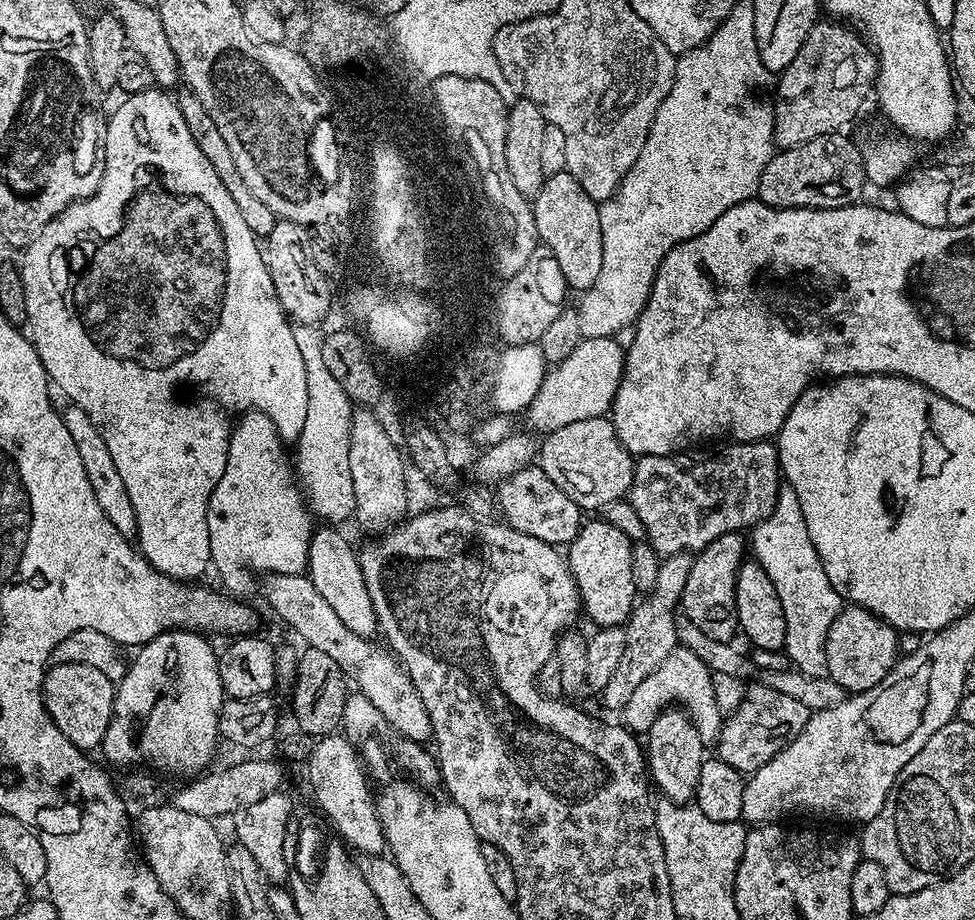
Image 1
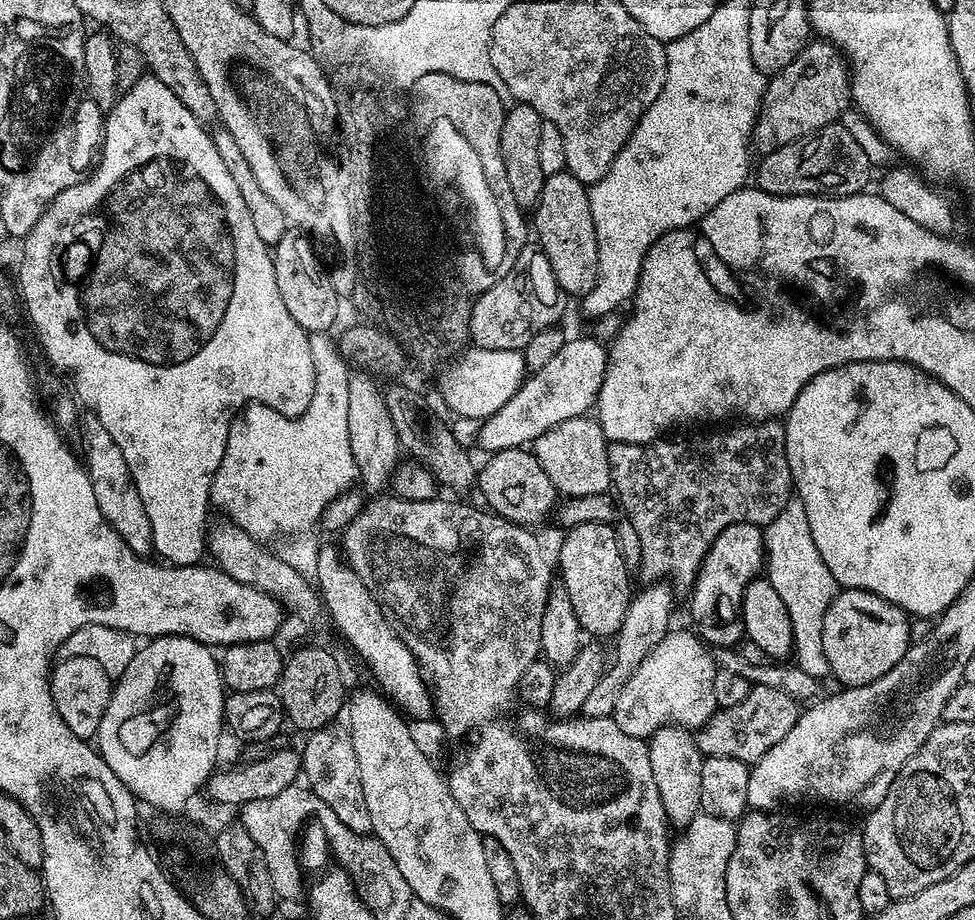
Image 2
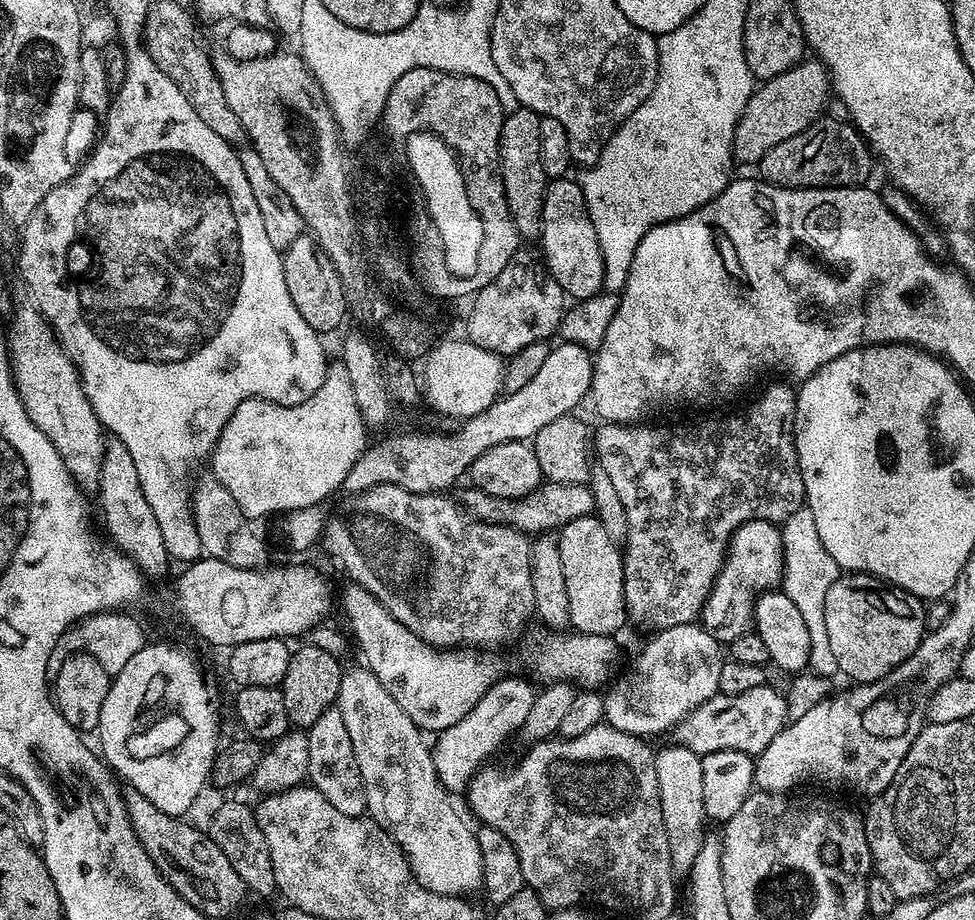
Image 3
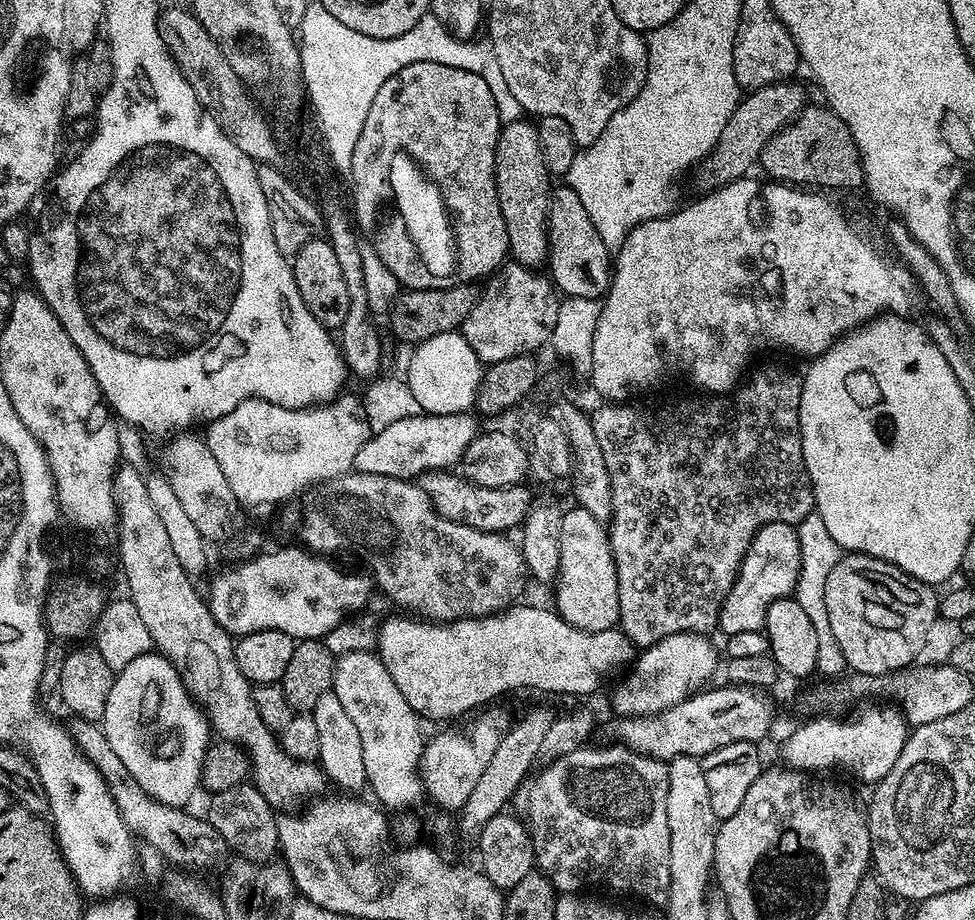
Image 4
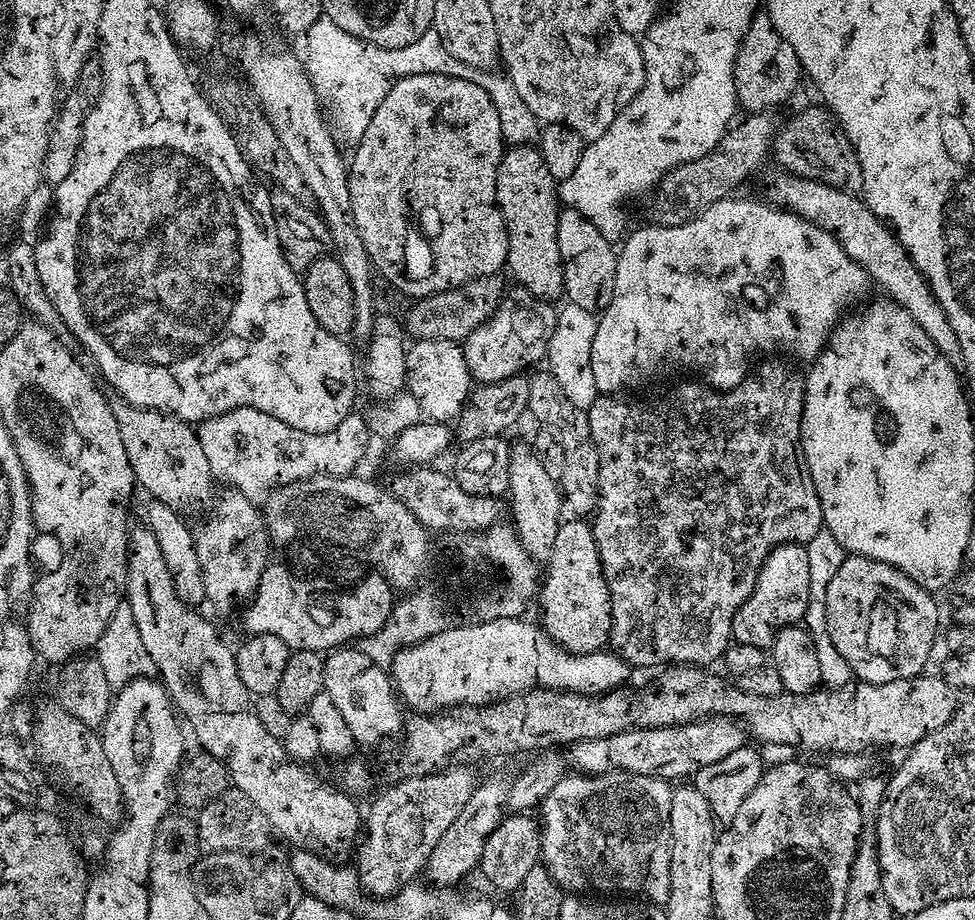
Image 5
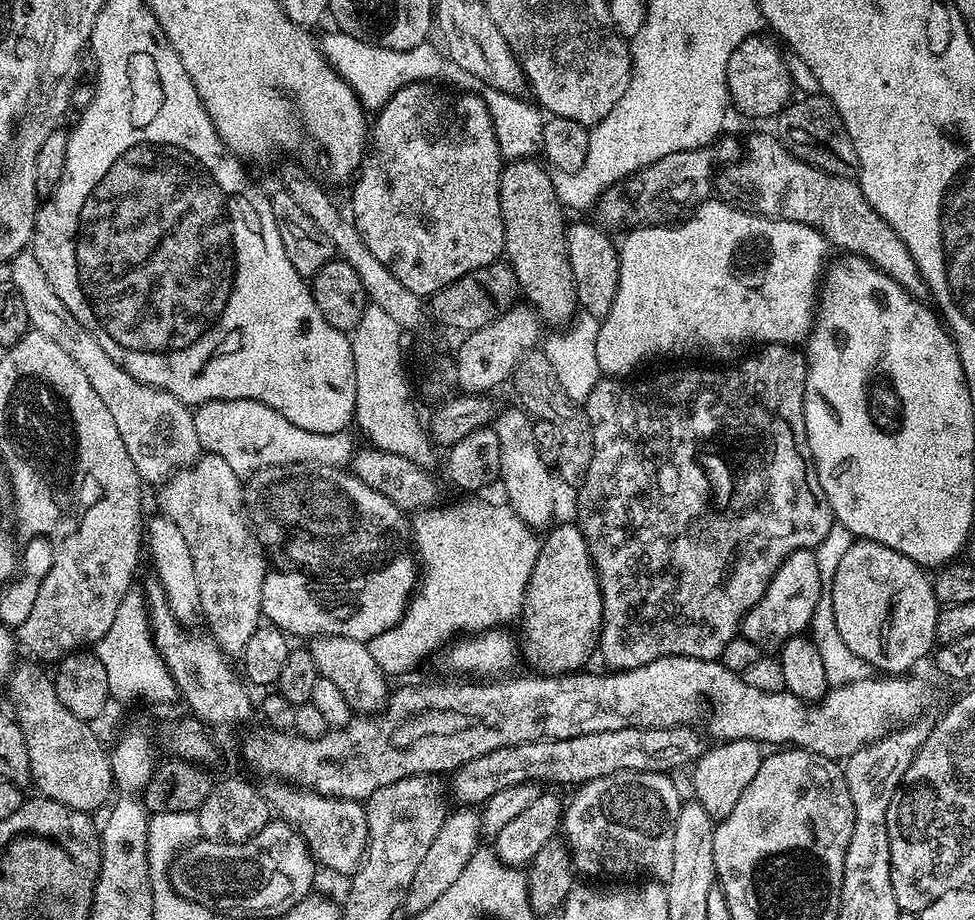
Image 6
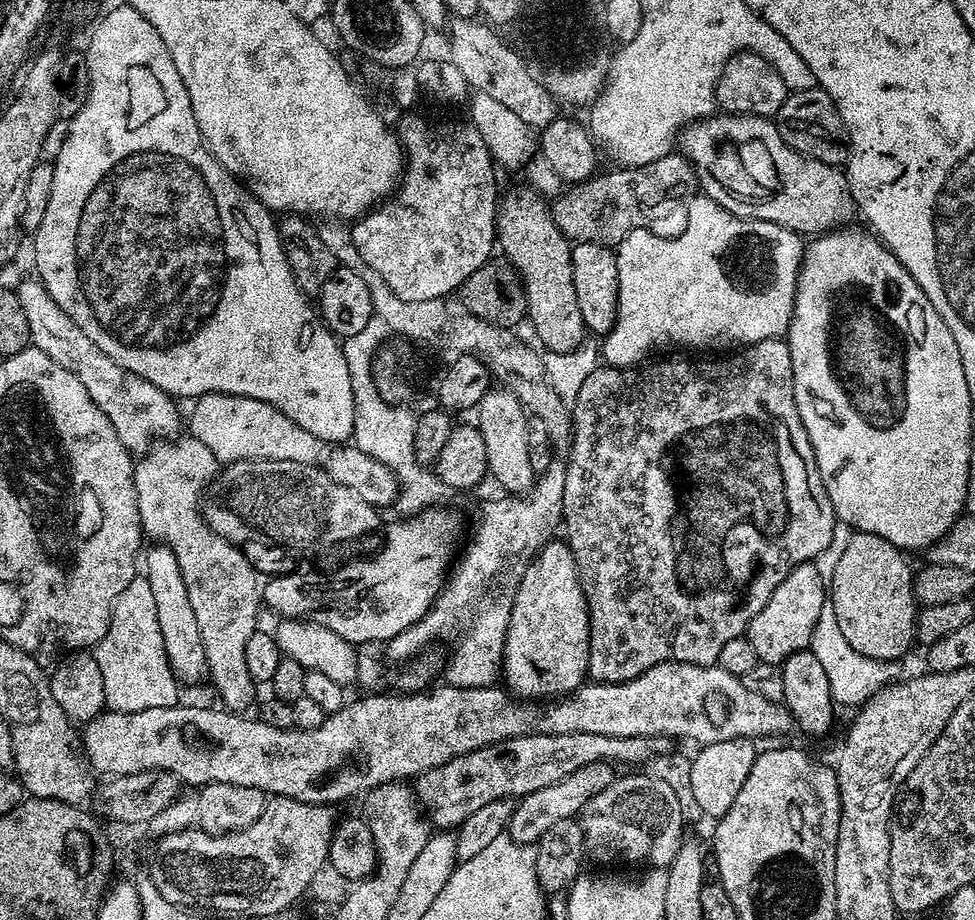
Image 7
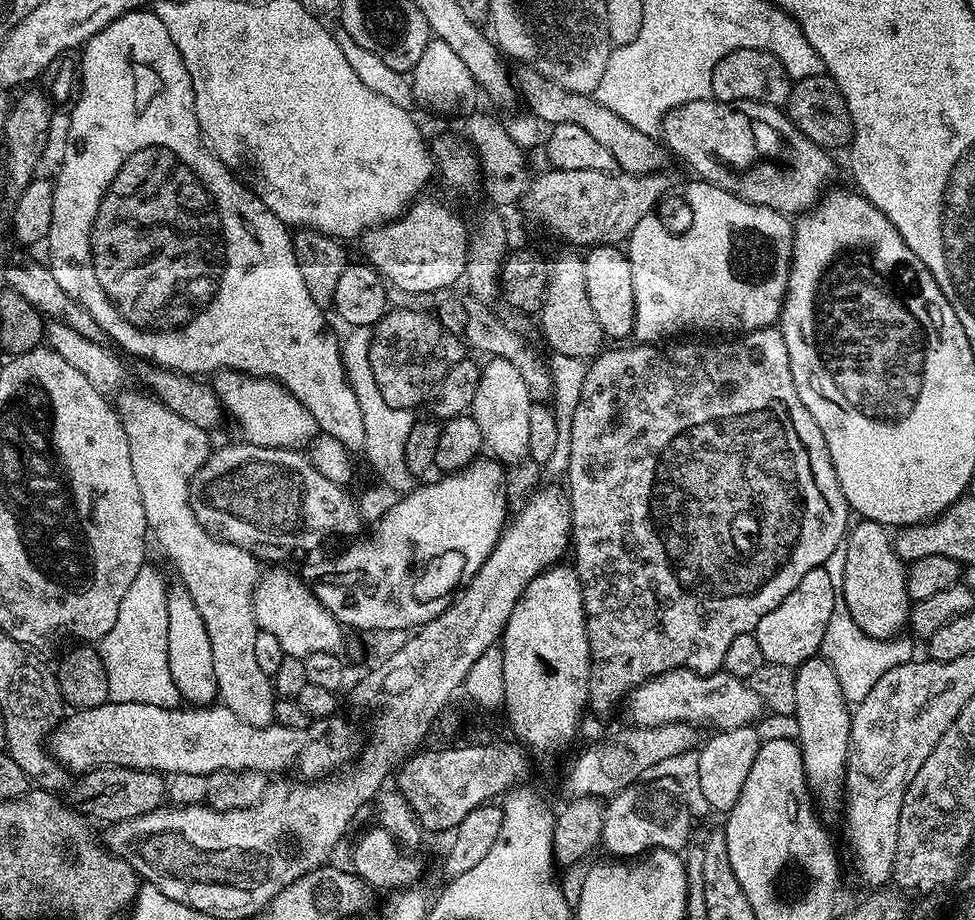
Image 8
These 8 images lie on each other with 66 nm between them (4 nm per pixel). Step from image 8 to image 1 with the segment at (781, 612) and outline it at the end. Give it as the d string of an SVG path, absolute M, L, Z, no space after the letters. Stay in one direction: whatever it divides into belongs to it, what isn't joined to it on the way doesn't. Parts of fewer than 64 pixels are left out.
M727 532L714 538L714 542L710 542L695 553L689 577L681 592L679 607L683 615L684 612L688 615L687 623L698 626L698 630L702 630L702 634L706 634L709 641L731 641L732 635L737 635L738 632L734 590L736 589L736 575L740 565L746 559L746 540L742 537L740 532Z

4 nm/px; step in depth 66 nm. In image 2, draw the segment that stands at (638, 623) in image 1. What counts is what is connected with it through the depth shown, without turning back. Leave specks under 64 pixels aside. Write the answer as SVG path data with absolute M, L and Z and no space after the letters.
M653 581L647 583L633 595L628 604L626 617L622 626L614 637L614 662L605 669L602 678L599 679L593 692L589 693L581 708L581 713L588 717L608 717L612 715L614 703L622 692L623 686L629 681L630 675L638 667L644 658L652 652L663 638L671 631L672 610L674 608L673 587L665 581Z

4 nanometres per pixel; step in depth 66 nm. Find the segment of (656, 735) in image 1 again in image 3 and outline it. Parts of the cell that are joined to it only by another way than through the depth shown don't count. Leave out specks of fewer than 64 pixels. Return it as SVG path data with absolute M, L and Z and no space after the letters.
M669 744L669 748L664 748L661 752L659 749L655 753L662 822L666 826L672 871L676 874L686 874L694 866L694 858L698 858L698 850L702 850L706 839L704 824L706 825L708 815L702 802L702 757L681 744Z

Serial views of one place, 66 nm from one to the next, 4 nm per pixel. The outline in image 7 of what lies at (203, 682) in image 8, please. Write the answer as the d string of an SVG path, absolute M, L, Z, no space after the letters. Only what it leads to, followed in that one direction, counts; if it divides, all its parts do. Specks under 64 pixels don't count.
M156 542L153 545L149 552L147 549L146 555L143 557L142 572L147 576L151 589L154 590L159 626L162 630L162 642L166 646L168 661L173 672L176 673L177 680L185 685L196 684L200 679L205 679L208 671L202 630L198 628L198 618L194 612L194 606L190 604L188 587L174 550L163 542Z

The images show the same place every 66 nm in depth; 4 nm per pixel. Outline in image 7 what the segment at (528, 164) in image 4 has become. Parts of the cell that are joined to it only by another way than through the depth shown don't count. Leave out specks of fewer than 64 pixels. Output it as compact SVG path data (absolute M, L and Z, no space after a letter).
M520 184L512 188L508 193L503 193L498 204L498 215L496 218L496 235L499 247L504 247L503 255L511 260L519 269L524 281L524 288L528 294L527 319L532 320L536 327L536 336L545 344L547 351L568 352L574 351L586 340L586 329L582 316L582 306L578 306L578 294L574 288L574 274L572 273L572 244L564 231L556 225L552 216L549 201L544 201L544 196L536 188L528 184Z

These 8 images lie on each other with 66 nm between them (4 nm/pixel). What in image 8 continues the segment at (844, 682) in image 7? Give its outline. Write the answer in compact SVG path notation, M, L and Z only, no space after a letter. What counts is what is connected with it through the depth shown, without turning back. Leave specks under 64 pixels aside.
M838 610L833 614L826 630L822 655L834 670L834 674L838 674L838 686L842 686L842 694L849 705L860 704L862 698L870 694L874 682L882 678L882 674L913 659L913 641L904 639L875 640L860 630L860 627L852 621L852 615L848 611Z

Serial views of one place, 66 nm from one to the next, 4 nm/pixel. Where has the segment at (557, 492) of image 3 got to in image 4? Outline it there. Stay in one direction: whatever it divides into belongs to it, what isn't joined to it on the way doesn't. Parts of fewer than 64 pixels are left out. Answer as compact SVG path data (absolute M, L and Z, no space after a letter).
M434 471L419 477L418 485L428 495L434 510L444 520L452 524L465 524L483 532L511 533L511 528L519 529L528 513L534 507L534 500L528 497L523 483L512 488L482 488L470 484L463 475L452 475L449 471Z

